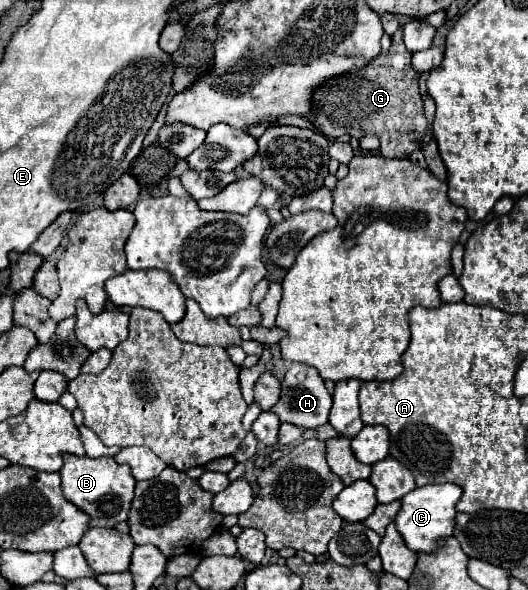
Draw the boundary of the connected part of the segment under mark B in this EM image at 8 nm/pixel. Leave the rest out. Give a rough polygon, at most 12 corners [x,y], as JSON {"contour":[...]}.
{"contour":[[63,456],[61,490],[91,528],[127,520],[135,478],[113,458]]}

